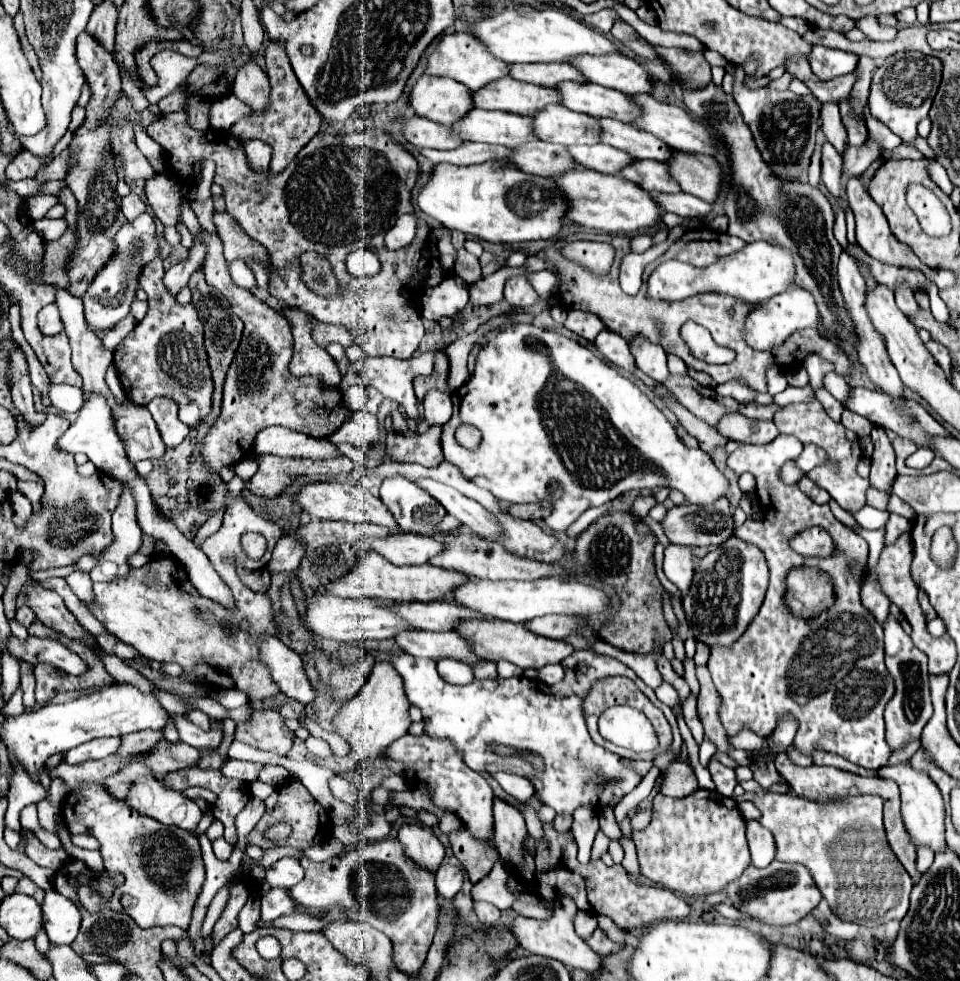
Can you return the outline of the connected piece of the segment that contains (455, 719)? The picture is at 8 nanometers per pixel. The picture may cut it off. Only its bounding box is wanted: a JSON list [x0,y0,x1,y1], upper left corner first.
[371,651,681,815]

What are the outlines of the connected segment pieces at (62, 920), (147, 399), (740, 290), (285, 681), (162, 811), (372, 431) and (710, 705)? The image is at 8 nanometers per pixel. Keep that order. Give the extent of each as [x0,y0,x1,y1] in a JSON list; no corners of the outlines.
[[41,891,81,945],[117,257,213,427],[647,241,795,303],[261,637,317,705],[125,777,201,829],[329,409,385,453],[697,667,731,753]]

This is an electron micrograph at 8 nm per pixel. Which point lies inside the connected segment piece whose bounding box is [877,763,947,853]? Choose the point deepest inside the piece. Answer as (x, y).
(922, 810)

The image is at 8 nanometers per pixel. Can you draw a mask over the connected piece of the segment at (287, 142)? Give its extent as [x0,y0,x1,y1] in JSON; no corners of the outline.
[229,45,321,173]

